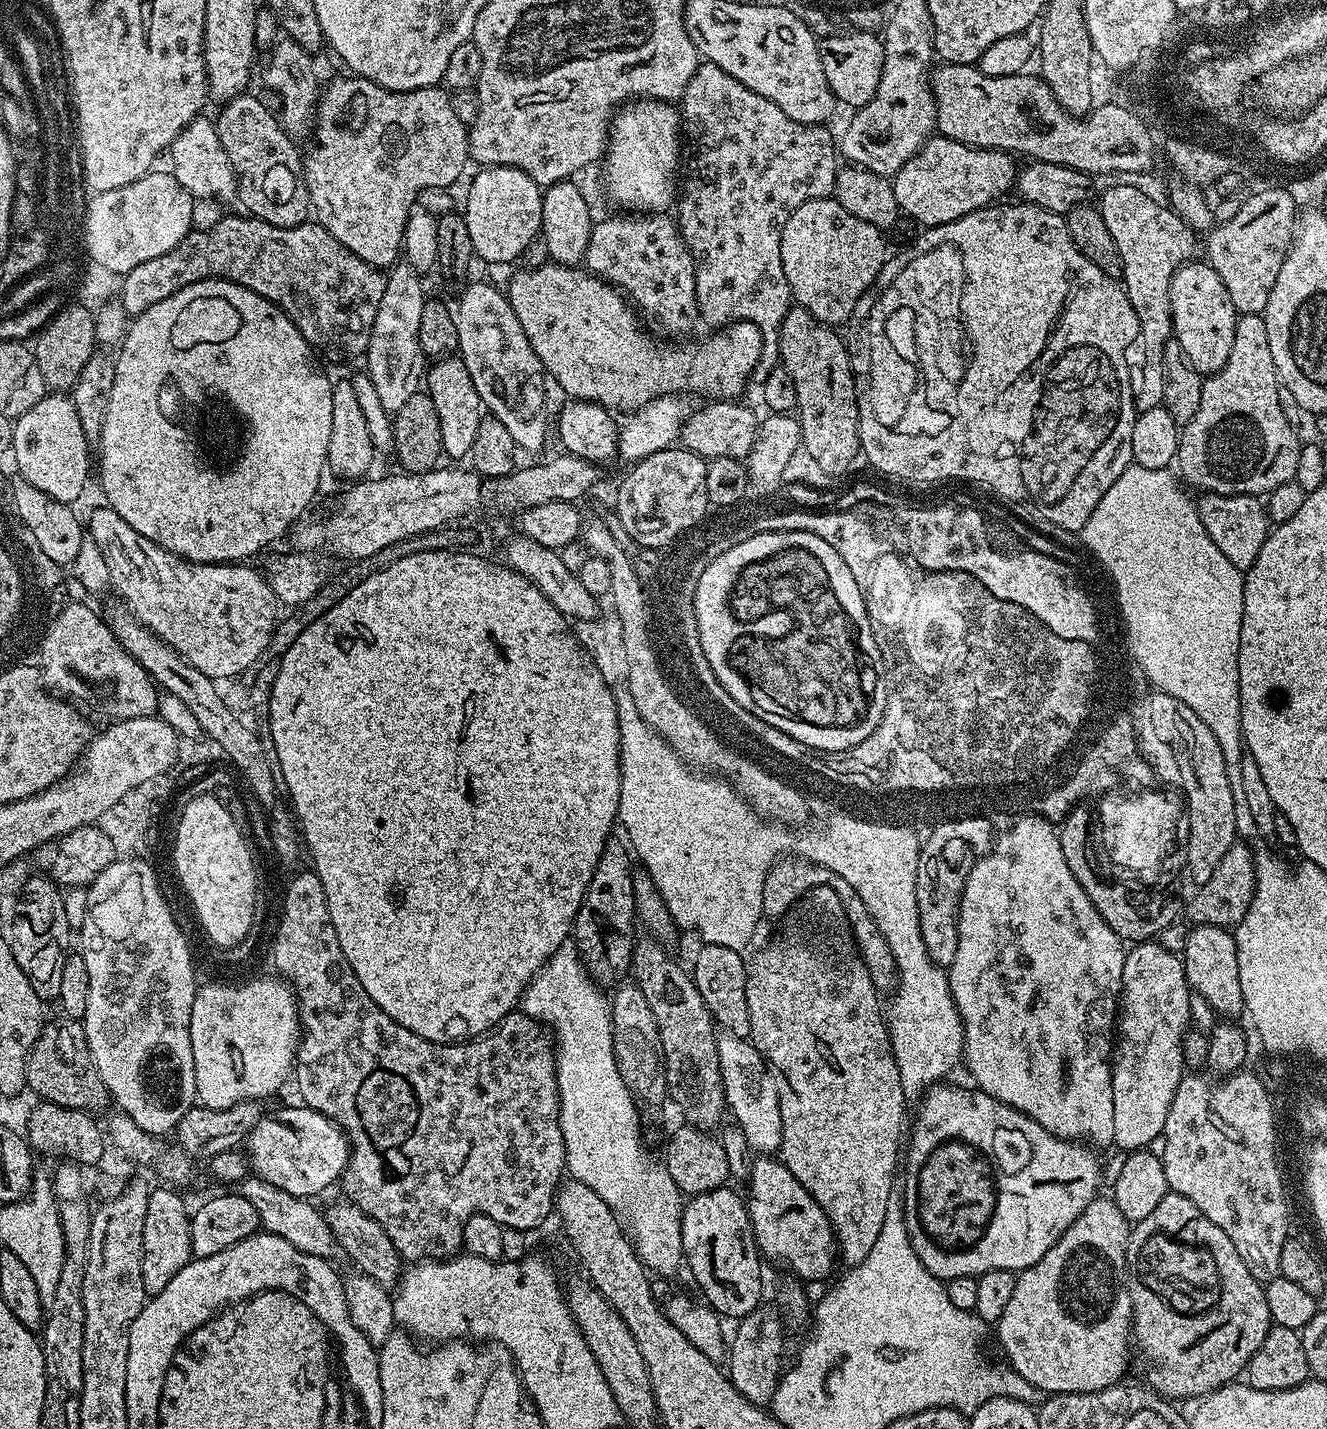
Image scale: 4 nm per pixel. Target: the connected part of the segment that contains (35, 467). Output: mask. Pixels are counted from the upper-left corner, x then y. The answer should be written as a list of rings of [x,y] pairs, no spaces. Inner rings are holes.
[[[45,394],[38,403],[30,406],[26,414],[15,417],[14,420],[14,458],[16,472],[32,488],[41,492],[41,497],[58,504],[75,505],[75,500],[84,492],[88,484],[88,471],[93,471],[94,460],[88,457],[89,442],[83,433],[79,421],[80,408],[71,400],[68,394]]]

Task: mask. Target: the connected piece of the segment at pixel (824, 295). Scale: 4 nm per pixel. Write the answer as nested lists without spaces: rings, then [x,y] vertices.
[[[835,198],[811,200],[798,206],[798,210],[790,214],[786,226],[782,226],[782,270],[786,270],[786,282],[792,291],[793,301],[799,307],[810,310],[818,322],[833,326],[847,325],[854,314],[854,306],[858,306],[860,299],[870,291],[872,283],[884,268],[884,259],[888,256],[884,236],[885,233],[870,226],[870,222],[854,218],[854,214],[846,211]]]

